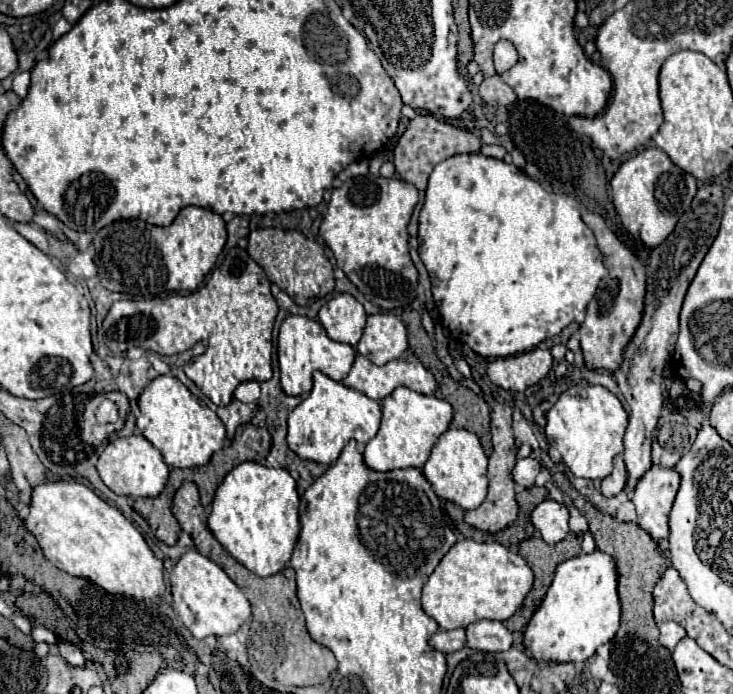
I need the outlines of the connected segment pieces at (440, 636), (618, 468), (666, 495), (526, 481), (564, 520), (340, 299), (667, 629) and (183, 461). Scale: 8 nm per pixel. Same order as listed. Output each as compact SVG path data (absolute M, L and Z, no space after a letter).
M456 628L456 630L438 630L432 638L430 638L430 646L444 652L444 654L450 654L450 652L456 652L456 650L462 650L466 644L466 632L464 628Z
M618 454L614 458L614 470L612 470L612 474L608 474L602 480L602 488L600 490L602 490L604 496L616 496L626 488L626 482L628 482L628 470L626 470L622 454Z
M652 466L640 480L638 486L634 488L632 494L632 502L636 506L638 512L638 524L654 538L654 540L662 540L668 538L668 514L672 510L676 492L680 488L680 474L670 468L670 470L662 470L662 466Z
M520 458L512 470L512 476L514 476L514 482L516 482L516 488L518 490L524 490L524 488L532 488L534 486L534 480L538 476L538 472L542 470L540 462L536 458Z
M544 500L532 510L532 524L536 532L542 536L546 544L556 544L566 538L568 534L568 508L564 504L558 504L556 500Z
M336 294L320 308L318 322L324 326L332 340L356 348L364 334L366 312L352 294Z
M676 622L660 624L660 644L666 646L668 650L672 650L684 636L686 636L686 630L680 624Z
M154 378L138 398L140 416L136 420L142 436L156 446L170 468L196 468L208 464L214 452L224 446L226 428L222 420L198 396L194 396L178 378Z

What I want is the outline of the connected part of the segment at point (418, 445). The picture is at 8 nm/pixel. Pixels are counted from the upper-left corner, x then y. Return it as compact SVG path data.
M396 388L382 402L382 426L378 434L366 444L364 462L368 468L388 472L396 468L422 468L430 456L430 450L440 434L444 434L452 422L452 406L436 396L418 394L410 388Z

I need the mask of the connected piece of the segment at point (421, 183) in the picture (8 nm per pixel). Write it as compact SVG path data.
M418 114L414 120L410 120L406 132L402 134L402 138L398 140L398 144L394 148L394 166L396 166L398 176L402 180L414 184L419 192L419 202L408 225L410 236L418 236L418 218L425 198L428 176L434 170L434 166L450 156L456 156L456 154L478 154L480 148L482 148L482 140L476 134L472 134L468 130L454 128L454 126L446 124L444 120L438 120L430 114Z

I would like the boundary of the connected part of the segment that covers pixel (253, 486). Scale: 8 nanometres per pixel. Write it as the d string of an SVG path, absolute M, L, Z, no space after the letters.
M242 462L226 474L218 486L208 528L216 540L248 570L258 576L272 576L280 572L298 542L298 490L294 478L284 468L266 468L256 462Z

